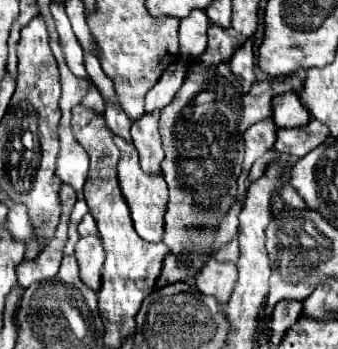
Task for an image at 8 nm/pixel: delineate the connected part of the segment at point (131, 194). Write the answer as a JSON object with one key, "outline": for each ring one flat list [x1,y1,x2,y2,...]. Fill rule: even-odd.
{"outline":[[113,137,119,151,121,151,121,159,119,159,119,165,117,165,117,171,119,171,119,185,121,185,121,191,123,191,123,197,131,209,131,219,133,219,133,225,135,225,135,231,139,233,141,239,145,241,151,241,151,243,159,243,163,239,163,215,165,215,165,207,167,207,167,201,169,201,169,193,167,193,167,183,165,179,159,175,147,175,141,171,139,167,139,155,137,155,137,149,133,145,129,145,125,139,121,137]]}

